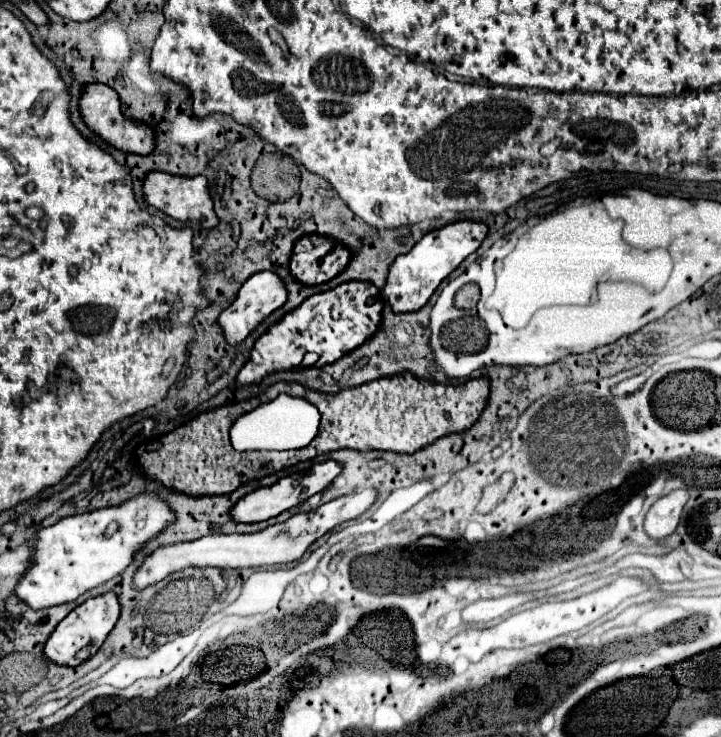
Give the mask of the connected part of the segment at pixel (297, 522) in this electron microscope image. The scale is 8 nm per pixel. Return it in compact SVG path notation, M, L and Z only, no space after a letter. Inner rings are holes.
M367 488L363 492L347 494L341 498L335 498L317 510L311 510L307 514L295 514L283 524L269 526L261 532L253 534L209 534L193 542L181 542L173 546L165 546L155 550L151 556L145 558L143 566L137 570L133 578L133 586L137 590L143 590L151 584L161 582L165 576L183 570L187 566L217 566L217 568L243 568L243 566L273 566L273 564L285 564L285 562L295 562L299 560L305 550L319 540L323 534L331 532L335 526L359 518L363 512L371 508L371 504L377 500L377 490Z

